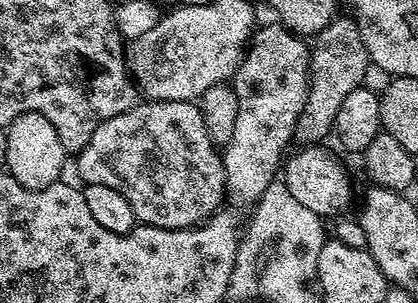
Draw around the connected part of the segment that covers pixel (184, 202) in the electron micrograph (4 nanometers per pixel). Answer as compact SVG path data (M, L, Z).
M147 100L135 105L96 127L92 139L77 154L76 161L78 173L86 185L104 183L104 187L120 191L120 195L132 203L134 216L143 225L155 225L161 229L193 229L203 221L209 221L227 200L222 153L210 137L202 110L192 101Z

